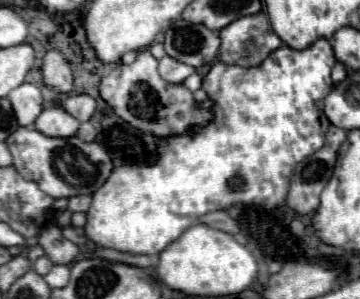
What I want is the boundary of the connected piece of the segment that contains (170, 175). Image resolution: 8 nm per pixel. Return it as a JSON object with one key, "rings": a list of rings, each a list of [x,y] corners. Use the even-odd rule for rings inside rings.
{"rings":[[[320,37],[316,39],[316,43],[312,43],[312,47],[306,47],[306,49],[292,49],[288,45],[282,45],[278,47],[276,51],[272,51],[258,67],[240,67],[240,65],[226,65],[226,63],[212,63],[212,67],[208,69],[208,73],[204,75],[202,79],[202,89],[208,93],[208,99],[214,101],[212,105],[212,113],[214,113],[214,119],[208,123],[208,125],[192,125],[188,127],[182,135],[176,135],[176,137],[166,137],[166,145],[160,145],[158,147],[158,161],[154,165],[120,165],[120,167],[114,167],[110,177],[106,179],[104,187],[100,187],[100,191],[94,193],[94,199],[92,199],[92,207],[88,209],[88,221],[86,221],[86,235],[90,241],[94,241],[96,245],[100,247],[108,247],[108,249],[116,249],[116,251],[122,251],[122,253],[132,253],[132,255],[158,255],[160,251],[164,251],[164,247],[172,241],[176,241],[188,227],[196,225],[198,219],[210,211],[218,211],[218,209],[228,209],[230,205],[258,205],[258,207],[264,207],[264,209],[274,209],[274,207],[282,207],[286,203],[286,197],[288,197],[288,189],[290,189],[290,177],[294,173],[294,167],[308,155],[312,155],[314,151],[318,151],[322,145],[324,145],[324,139],[326,139],[326,131],[330,127],[330,121],[326,119],[324,115],[324,99],[326,95],[334,89],[334,83],[330,79],[330,73],[332,73],[332,67],[336,63],[336,57],[334,57],[334,51],[332,51],[332,45],[328,39]],[[240,175],[244,179],[244,185],[236,191],[232,191],[228,187],[228,179]]]}

